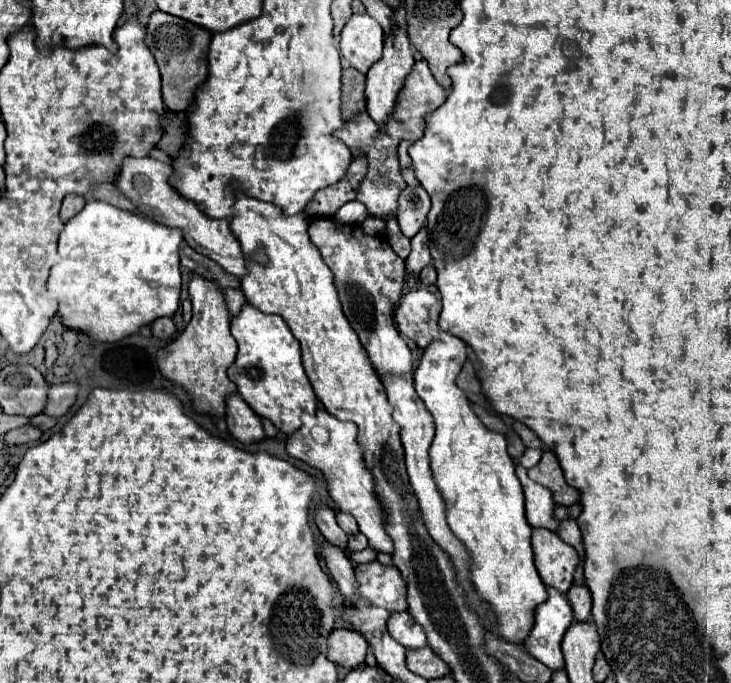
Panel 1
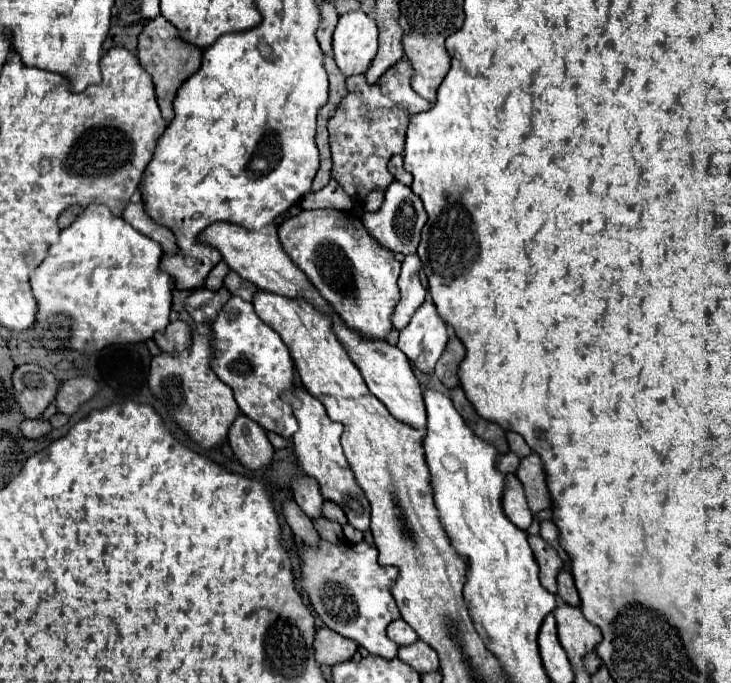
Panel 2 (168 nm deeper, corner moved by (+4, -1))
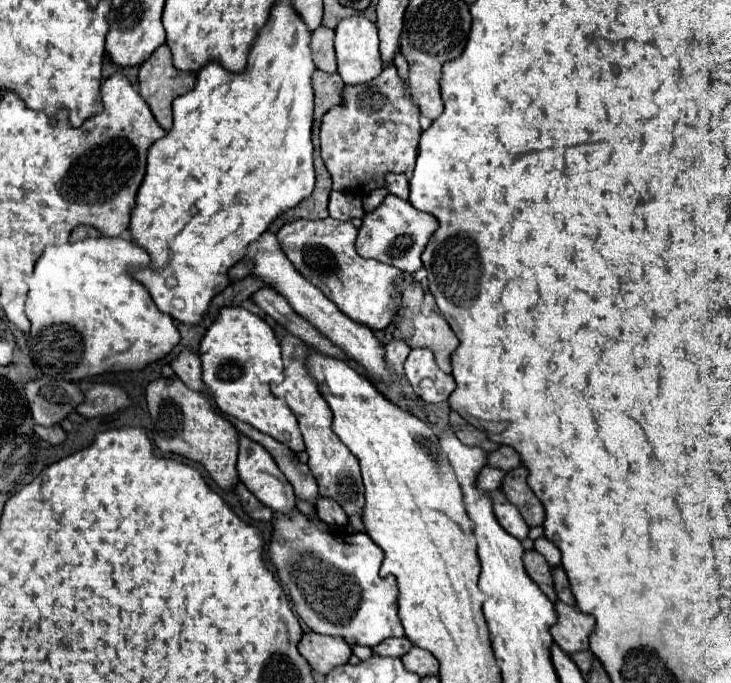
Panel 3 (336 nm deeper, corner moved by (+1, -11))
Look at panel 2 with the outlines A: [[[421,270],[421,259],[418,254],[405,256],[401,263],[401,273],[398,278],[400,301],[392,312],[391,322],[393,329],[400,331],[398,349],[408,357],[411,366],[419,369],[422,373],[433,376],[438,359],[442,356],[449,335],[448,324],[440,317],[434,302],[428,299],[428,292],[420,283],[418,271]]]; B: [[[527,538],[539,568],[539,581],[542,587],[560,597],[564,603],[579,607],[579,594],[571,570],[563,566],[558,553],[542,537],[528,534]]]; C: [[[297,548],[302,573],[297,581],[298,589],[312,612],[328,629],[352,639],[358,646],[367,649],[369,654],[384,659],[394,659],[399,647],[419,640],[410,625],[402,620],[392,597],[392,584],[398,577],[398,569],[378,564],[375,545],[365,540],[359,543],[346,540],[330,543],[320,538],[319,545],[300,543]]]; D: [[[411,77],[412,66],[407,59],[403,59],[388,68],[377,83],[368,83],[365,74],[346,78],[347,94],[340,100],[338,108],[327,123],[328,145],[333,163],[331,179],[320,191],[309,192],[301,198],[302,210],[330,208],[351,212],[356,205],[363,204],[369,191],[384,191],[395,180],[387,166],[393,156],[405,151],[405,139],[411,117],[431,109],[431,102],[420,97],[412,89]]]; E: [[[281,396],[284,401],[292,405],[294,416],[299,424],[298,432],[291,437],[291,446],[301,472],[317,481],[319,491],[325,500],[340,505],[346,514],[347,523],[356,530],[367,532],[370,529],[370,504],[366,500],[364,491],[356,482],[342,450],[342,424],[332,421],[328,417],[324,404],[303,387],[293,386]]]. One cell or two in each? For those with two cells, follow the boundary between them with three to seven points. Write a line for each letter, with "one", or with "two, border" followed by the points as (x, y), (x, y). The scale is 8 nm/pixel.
A: two, border (427, 299), (411, 314), (409, 320), (400, 331)
B: two, border (564, 567), (556, 576), (555, 593)
C: two, border (400, 618), (395, 618), (385, 628), (386, 635), (398, 648)
D: two, border (331, 178), (344, 190), (356, 204)
E: one

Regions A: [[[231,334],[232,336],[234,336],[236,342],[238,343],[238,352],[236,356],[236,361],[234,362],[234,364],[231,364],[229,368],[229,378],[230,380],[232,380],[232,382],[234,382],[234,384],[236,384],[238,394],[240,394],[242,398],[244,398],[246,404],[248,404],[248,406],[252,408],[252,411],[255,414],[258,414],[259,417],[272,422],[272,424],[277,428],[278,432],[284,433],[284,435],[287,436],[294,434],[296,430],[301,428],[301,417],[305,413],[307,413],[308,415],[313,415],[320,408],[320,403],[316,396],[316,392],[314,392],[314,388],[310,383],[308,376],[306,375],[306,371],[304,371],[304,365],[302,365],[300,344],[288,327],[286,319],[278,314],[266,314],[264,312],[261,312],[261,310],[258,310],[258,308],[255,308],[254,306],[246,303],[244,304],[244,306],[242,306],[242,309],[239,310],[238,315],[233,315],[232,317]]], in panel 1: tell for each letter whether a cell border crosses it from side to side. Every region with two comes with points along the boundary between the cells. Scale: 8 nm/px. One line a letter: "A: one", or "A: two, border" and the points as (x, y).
A: one

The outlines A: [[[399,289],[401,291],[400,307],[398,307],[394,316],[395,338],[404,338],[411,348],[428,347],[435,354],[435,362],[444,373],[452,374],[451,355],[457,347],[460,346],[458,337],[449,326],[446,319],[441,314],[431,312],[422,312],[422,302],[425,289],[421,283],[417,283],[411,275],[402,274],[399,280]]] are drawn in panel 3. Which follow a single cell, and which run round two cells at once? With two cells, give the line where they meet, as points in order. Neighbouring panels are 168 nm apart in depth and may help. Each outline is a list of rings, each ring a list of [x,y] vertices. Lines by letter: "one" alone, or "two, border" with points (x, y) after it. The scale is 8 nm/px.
A: one

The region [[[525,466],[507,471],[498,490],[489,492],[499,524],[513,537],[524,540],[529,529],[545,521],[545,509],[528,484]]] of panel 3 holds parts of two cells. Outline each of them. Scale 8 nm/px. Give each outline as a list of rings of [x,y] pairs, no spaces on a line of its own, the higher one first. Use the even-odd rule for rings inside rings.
[[[525,466],[507,471],[500,487],[506,494],[508,502],[519,508],[520,515],[528,527],[541,526],[545,521],[545,509],[539,498],[533,493],[528,484],[529,470]]]
[[[500,488],[489,492],[489,496],[493,501],[493,512],[499,524],[507,533],[513,537],[524,540],[529,535],[529,529],[523,516],[520,515],[518,507],[514,503],[508,502],[506,494]]]

